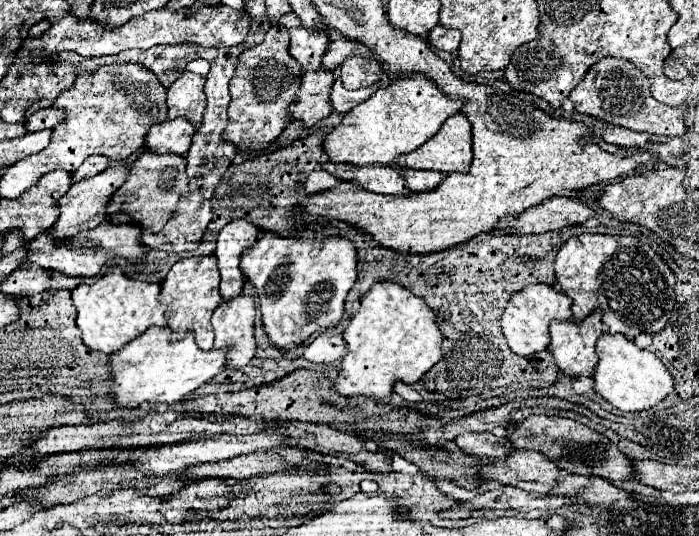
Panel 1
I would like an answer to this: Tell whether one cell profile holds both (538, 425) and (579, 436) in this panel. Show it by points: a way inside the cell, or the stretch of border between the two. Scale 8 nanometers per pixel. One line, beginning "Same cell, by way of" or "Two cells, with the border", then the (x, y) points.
Same cell, by way of (552, 423), (573, 436)

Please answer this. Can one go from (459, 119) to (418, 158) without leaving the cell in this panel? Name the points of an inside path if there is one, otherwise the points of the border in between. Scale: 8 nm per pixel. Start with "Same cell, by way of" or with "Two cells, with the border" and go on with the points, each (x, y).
Same cell, by way of (428, 156)

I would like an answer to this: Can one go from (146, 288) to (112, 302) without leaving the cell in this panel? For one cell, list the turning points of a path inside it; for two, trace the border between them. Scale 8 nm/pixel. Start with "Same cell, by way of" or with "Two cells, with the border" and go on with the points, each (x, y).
Same cell, by way of (135, 291)

